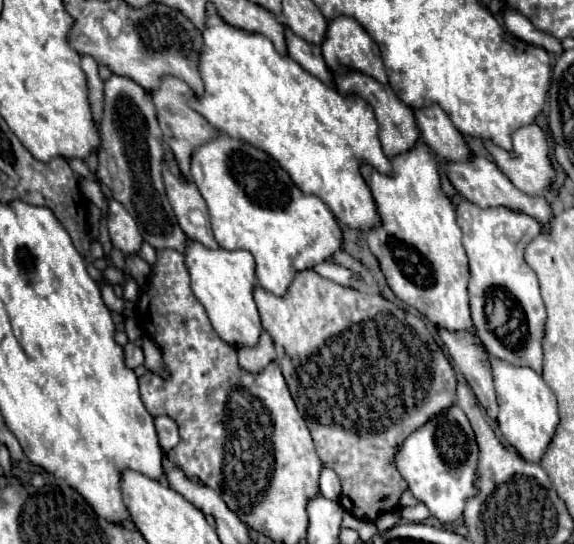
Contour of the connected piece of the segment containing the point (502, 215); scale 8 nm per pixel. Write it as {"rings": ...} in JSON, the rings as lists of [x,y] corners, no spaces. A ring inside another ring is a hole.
{"rings":[[[461,199],[457,205],[459,227],[463,231],[463,247],[469,257],[469,305],[471,321],[485,349],[499,359],[505,359],[513,365],[527,365],[541,373],[543,365],[543,327],[545,327],[545,305],[539,293],[539,283],[535,271],[525,263],[523,253],[525,245],[541,233],[541,223],[521,211],[507,207],[479,209],[475,203]],[[491,287],[505,287],[515,301],[521,305],[521,315],[509,315],[501,327],[491,327],[485,317],[485,291]]]}

